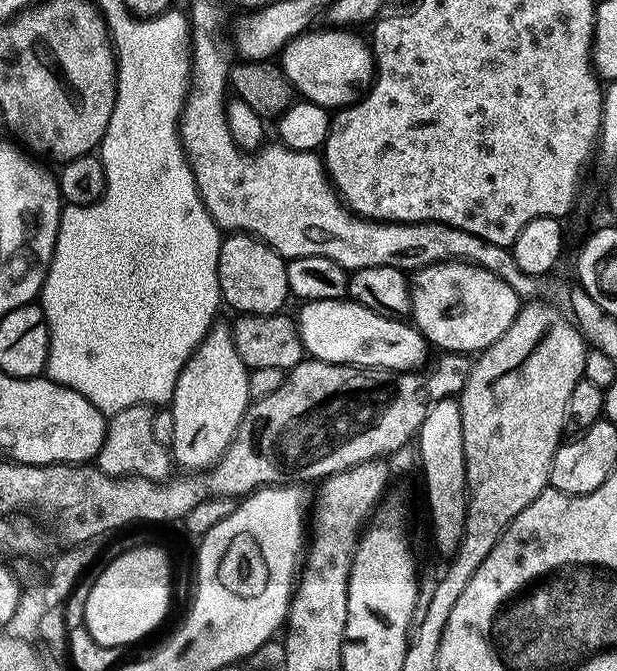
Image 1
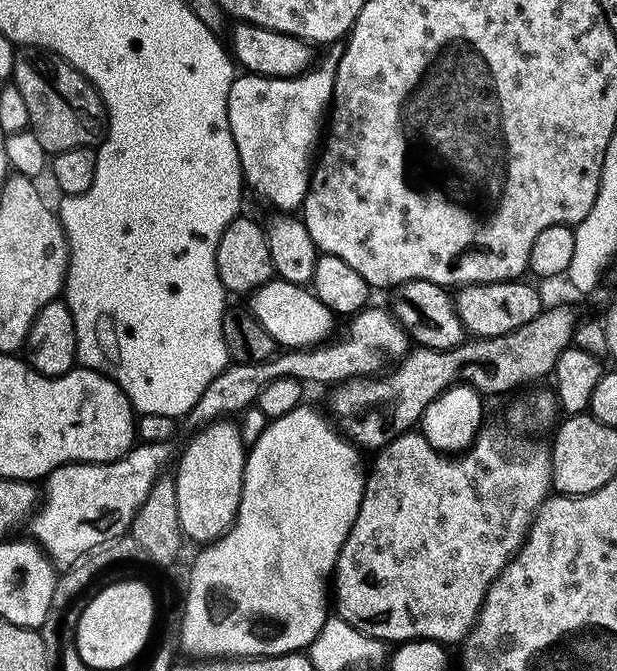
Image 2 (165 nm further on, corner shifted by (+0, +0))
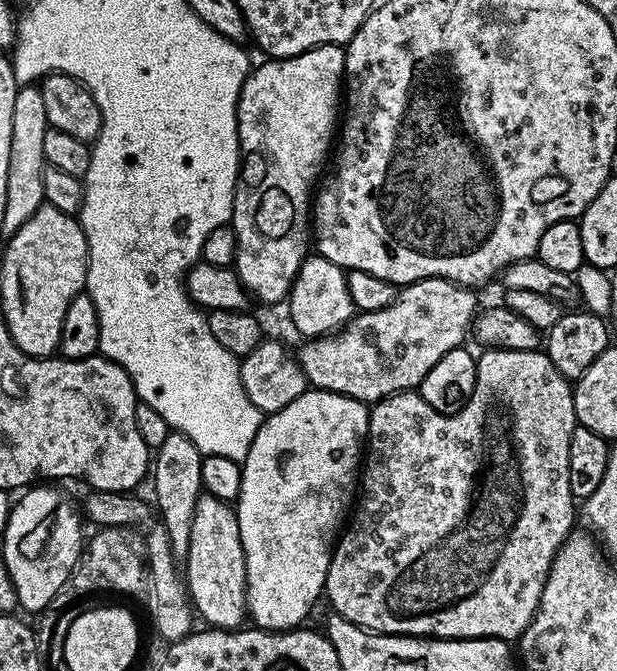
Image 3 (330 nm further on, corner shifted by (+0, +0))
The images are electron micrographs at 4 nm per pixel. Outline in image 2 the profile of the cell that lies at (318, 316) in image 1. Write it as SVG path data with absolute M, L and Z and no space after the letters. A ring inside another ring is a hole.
M273 278L251 293L250 300L252 300L251 316L267 330L272 341L281 349L313 347L321 343L332 328L334 314L303 284L291 284Z

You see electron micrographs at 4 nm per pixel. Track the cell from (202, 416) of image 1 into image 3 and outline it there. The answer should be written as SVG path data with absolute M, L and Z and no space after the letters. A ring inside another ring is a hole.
M201 495L190 526L189 554L182 564L188 598L197 617L216 630L236 630L248 616L246 554L233 505L216 496Z

